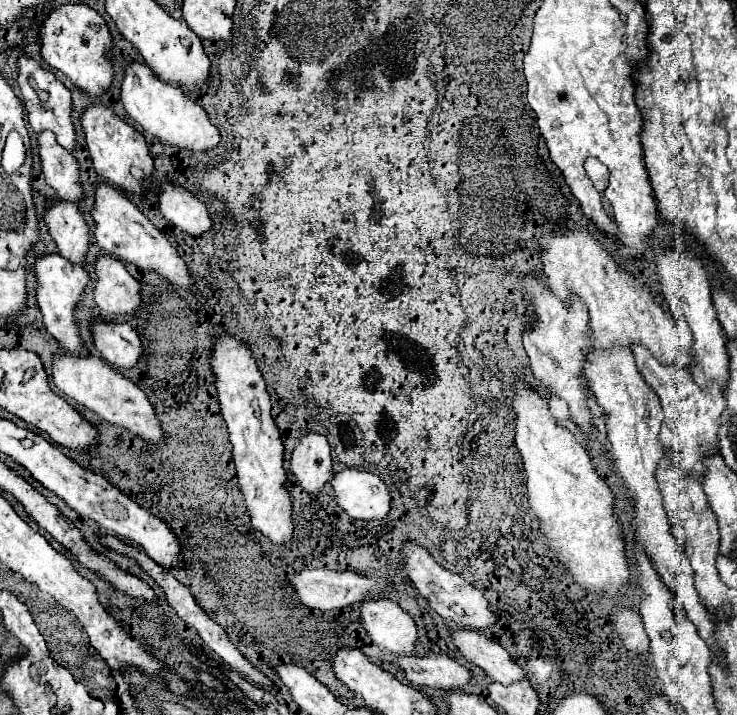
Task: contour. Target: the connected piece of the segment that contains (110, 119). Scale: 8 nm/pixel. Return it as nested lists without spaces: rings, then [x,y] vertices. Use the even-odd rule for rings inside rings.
[[[90,105],[80,115],[80,125],[86,137],[86,145],[94,163],[94,169],[98,175],[102,175],[108,183],[124,187],[132,193],[144,195],[144,179],[152,173],[152,157],[148,153],[148,145],[144,141],[144,135],[138,133],[132,125],[122,121],[112,107],[108,105]]]

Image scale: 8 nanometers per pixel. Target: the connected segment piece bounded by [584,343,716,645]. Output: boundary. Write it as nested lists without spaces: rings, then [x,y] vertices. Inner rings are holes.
[[[596,343],[586,353],[586,377],[592,385],[592,393],[596,395],[602,409],[608,413],[608,439],[612,445],[612,453],[616,459],[616,469],[626,487],[632,493],[634,499],[634,523],[638,529],[638,539],[644,547],[644,551],[650,555],[652,563],[656,565],[656,571],[660,573],[662,581],[670,585],[670,589],[676,593],[678,601],[682,601],[690,621],[698,627],[698,633],[702,639],[706,639],[708,645],[714,645],[714,621],[712,615],[700,605],[698,593],[694,589],[694,573],[692,567],[680,547],[680,543],[674,539],[668,523],[668,515],[662,507],[662,497],[658,491],[658,483],[654,479],[656,465],[662,457],[662,449],[658,443],[658,431],[662,425],[662,407],[656,393],[646,385],[644,377],[636,369],[634,355],[630,349],[600,349]]]

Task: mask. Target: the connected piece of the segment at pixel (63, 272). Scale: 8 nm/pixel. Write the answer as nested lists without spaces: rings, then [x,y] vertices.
[[[58,253],[36,255],[34,273],[36,273],[36,303],[38,303],[40,313],[44,317],[46,329],[60,341],[60,345],[66,351],[70,351],[74,355],[82,353],[82,339],[78,333],[78,325],[74,321],[74,307],[80,301],[80,295],[82,295],[86,283],[90,281],[88,273],[80,265],[66,261]]]

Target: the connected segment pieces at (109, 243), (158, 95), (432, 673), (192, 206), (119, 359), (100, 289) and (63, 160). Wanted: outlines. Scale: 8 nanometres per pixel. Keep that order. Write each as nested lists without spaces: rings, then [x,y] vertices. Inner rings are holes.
[[[94,183],[94,207],[90,215],[94,219],[96,243],[110,255],[134,263],[142,269],[154,269],[176,287],[192,289],[194,281],[188,273],[186,263],[180,259],[180,255],[168,243],[168,239],[142,215],[142,211],[126,195],[122,195],[108,183]]]
[[[136,61],[126,63],[124,79],[120,85],[120,97],[122,97],[128,117],[140,123],[146,133],[154,135],[166,145],[174,145],[180,149],[188,147],[192,151],[206,151],[220,143],[220,133],[210,123],[204,109],[200,109],[196,101],[186,97],[182,89],[156,79],[154,73],[142,63],[136,63]],[[198,119],[200,119],[200,127],[198,127]]]
[[[400,655],[394,663],[412,685],[462,689],[472,679],[472,673],[448,655]]]
[[[164,181],[158,193],[158,207],[164,219],[190,235],[202,235],[212,227],[206,205],[184,187]]]
[[[96,317],[90,323],[90,333],[96,349],[112,367],[130,369],[136,365],[142,353],[142,343],[128,323],[110,323]]]
[[[102,255],[94,261],[94,301],[110,317],[134,313],[140,307],[140,283],[124,269],[122,261]]]
[[[48,131],[38,133],[38,157],[46,183],[56,191],[56,195],[78,203],[82,197],[78,161],[62,145],[58,145],[56,137]]]

